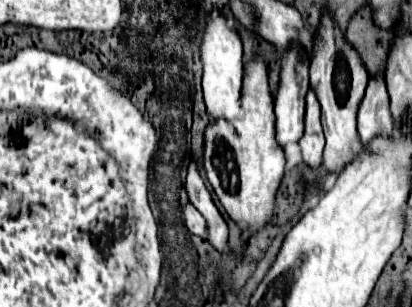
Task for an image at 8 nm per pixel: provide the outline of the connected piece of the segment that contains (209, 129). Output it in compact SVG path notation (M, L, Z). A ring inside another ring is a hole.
M254 56L248 64L244 64L244 82L242 82L242 98L240 98L240 122L226 122L226 128L220 122L208 122L204 130L204 156L202 168L206 172L206 180L214 188L220 204L228 212L234 222L246 222L250 230L258 232L274 212L274 196L284 176L284 150L276 140L276 118L272 110L272 92L268 86L268 68L262 56Z

